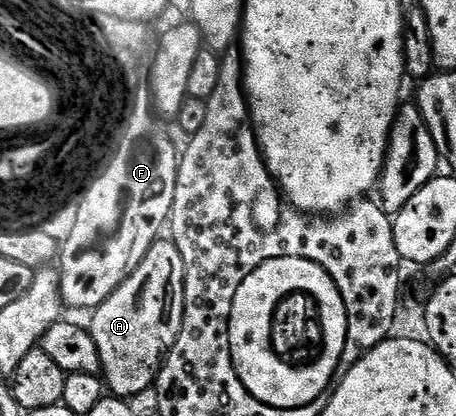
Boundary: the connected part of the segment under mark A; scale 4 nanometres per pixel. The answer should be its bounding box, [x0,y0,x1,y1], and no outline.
[91,238,185,397]

